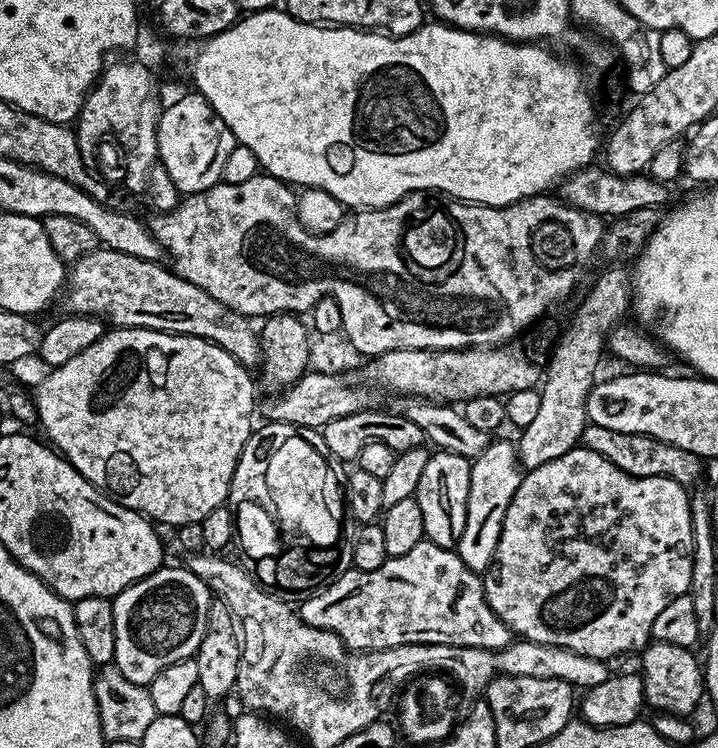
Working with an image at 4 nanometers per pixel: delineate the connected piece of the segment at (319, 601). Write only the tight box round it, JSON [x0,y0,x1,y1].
[298,538,514,652]

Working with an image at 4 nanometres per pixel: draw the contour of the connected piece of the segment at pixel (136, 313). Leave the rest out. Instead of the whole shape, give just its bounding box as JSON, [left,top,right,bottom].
[66,246,261,364]

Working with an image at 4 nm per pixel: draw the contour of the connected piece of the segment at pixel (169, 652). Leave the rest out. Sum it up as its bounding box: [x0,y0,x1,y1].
[112,566,214,685]

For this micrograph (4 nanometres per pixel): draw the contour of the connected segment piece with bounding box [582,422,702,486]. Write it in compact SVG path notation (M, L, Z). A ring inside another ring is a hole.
M590 422L584 428L582 444L583 447L594 450L594 454L602 454L602 458L614 462L618 470L631 476L642 478L665 476L685 486L691 486L700 476L701 457L690 454L690 450L670 446L658 438L650 438L642 434L622 434L618 430L606 430L606 426L598 426Z

